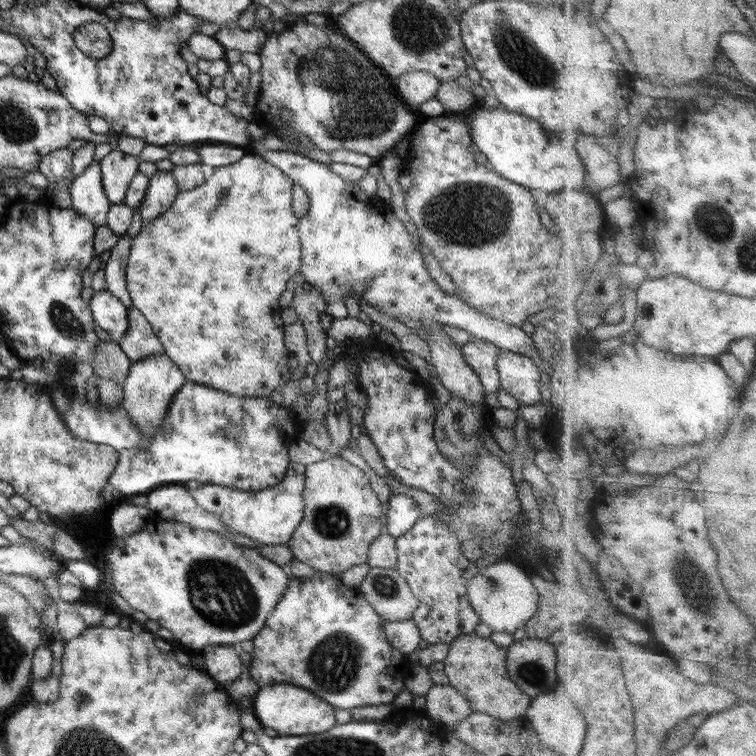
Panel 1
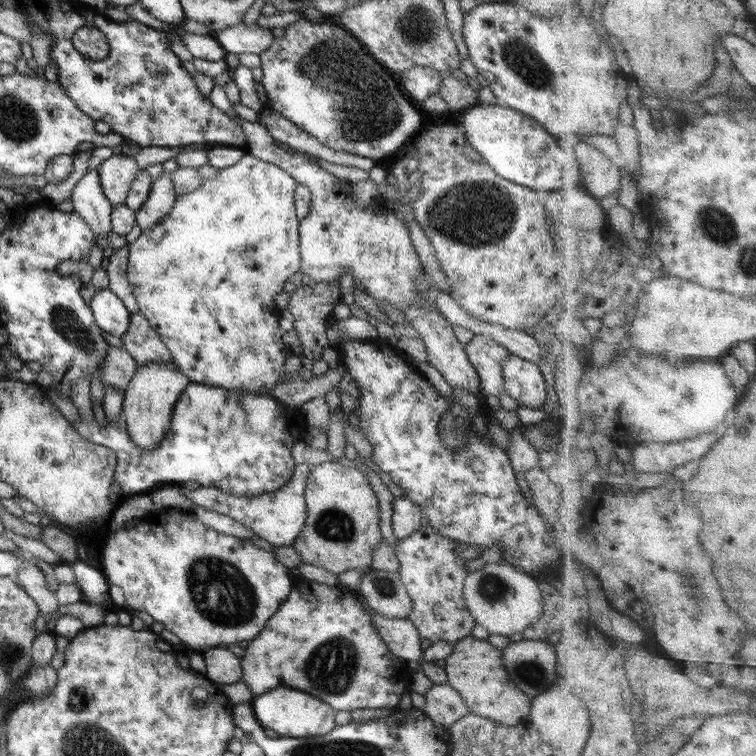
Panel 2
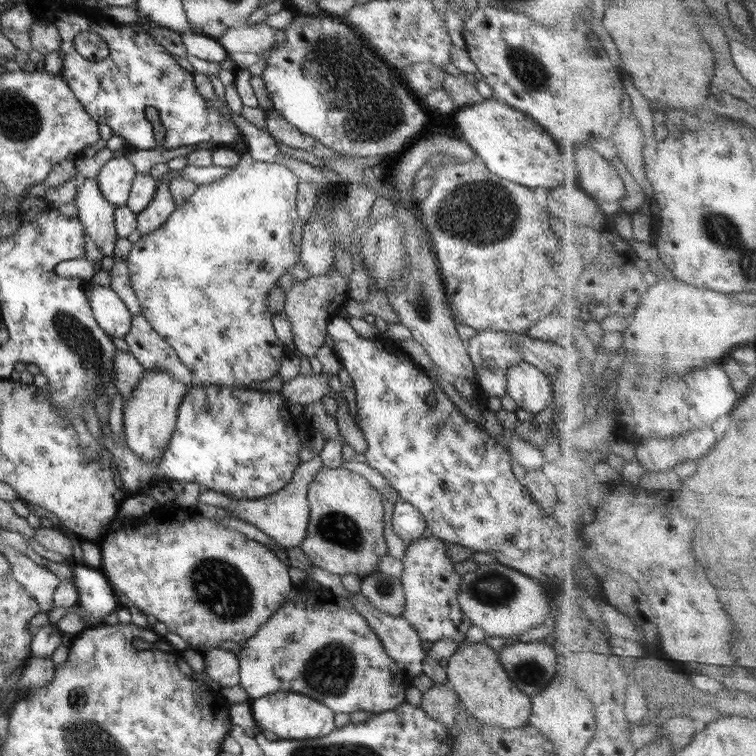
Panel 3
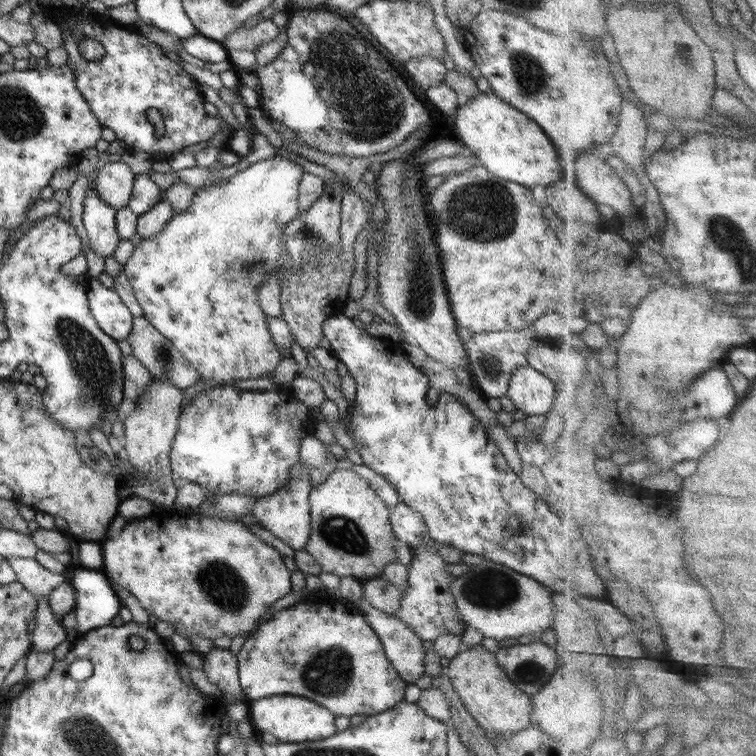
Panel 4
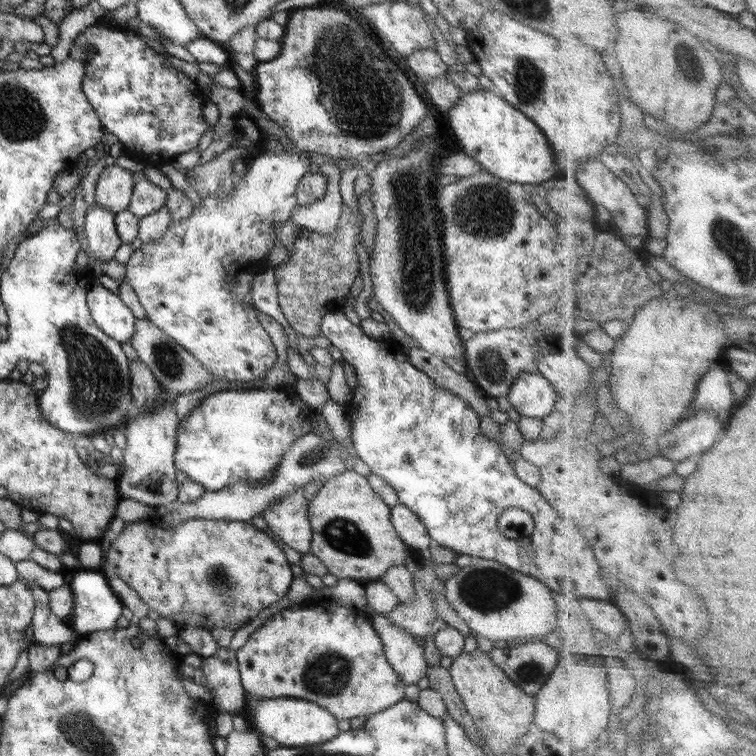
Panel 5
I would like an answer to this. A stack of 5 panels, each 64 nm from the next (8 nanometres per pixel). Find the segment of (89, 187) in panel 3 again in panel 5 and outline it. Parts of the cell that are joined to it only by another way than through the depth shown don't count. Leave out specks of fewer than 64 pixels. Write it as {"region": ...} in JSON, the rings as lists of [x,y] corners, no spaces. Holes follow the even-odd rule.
{"region":[[[98,204],[87,210],[84,232],[88,240],[88,250],[96,257],[96,261],[107,264],[115,258],[116,250],[122,244],[115,227],[115,214]]]}

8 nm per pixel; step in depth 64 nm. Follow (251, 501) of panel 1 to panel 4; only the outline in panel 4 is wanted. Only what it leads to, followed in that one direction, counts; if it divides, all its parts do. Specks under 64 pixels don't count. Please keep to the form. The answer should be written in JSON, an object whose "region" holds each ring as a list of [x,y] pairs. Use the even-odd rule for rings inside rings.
{"region":[[[304,468],[304,472],[298,478],[290,481],[286,488],[282,487],[274,493],[259,498],[248,512],[258,519],[259,523],[256,524],[262,524],[264,529],[272,532],[274,536],[280,538],[282,542],[294,550],[304,550],[306,542],[310,540],[310,528],[312,528],[309,513],[310,477],[312,477],[312,470]]]}

